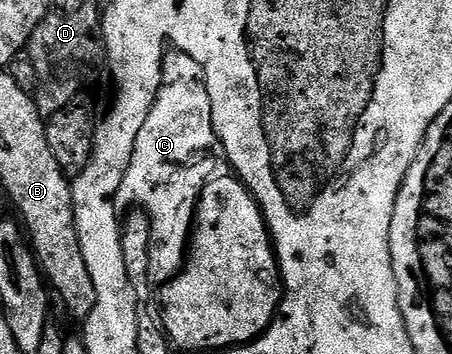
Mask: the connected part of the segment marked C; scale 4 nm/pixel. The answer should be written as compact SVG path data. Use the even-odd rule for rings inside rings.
M176 54L164 57L167 70L161 71L156 97L142 122L142 130L138 130L134 154L127 157L115 198L121 209L128 210L136 205L150 218L152 237L148 247L148 283L152 286L167 284L186 263L186 249L196 219L196 203L200 201L200 191L213 175L212 147L215 149L218 144L204 81L196 70L176 72L180 68L179 59L181 57Z

